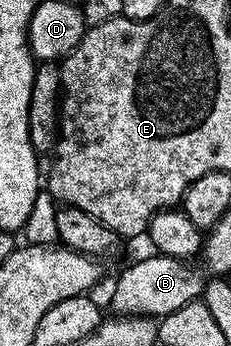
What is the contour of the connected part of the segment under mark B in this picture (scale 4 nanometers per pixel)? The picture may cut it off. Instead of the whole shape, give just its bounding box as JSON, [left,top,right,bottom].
[113,253,207,317]

